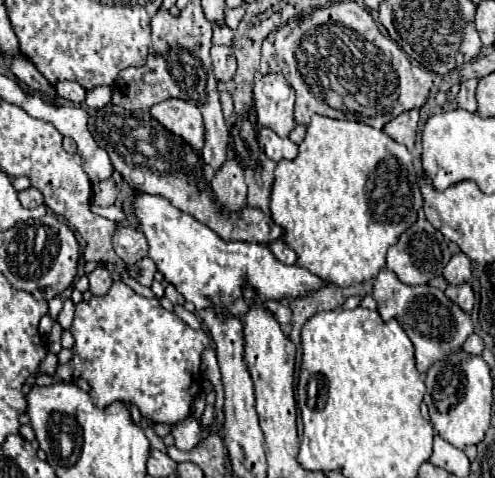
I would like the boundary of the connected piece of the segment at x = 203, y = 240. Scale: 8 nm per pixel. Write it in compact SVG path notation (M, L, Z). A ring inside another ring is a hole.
M135 191L131 211L137 219L139 231L147 237L149 257L155 261L159 273L163 273L163 277L187 301L191 301L197 311L213 307L223 315L243 315L253 305L261 305L269 299L281 301L283 297L305 297L327 285L321 277L311 275L299 265L283 265L267 245L223 241L207 225L197 221L193 215L175 209L159 195ZM245 289L251 289L255 299L245 301Z

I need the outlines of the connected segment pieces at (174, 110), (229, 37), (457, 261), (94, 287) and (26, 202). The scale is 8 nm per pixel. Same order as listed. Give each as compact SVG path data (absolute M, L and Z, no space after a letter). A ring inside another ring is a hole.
M167 99L151 107L153 119L157 119L167 131L179 135L193 151L201 157L201 149L205 143L205 123L201 111L183 101L183 99Z
M229 27L213 29L213 45L231 45L231 41L233 41L233 29Z
M457 253L451 257L447 267L443 269L443 279L447 285L463 285L471 279L471 259L465 253Z
M95 269L89 273L89 291L97 297L103 297L111 289L111 273L107 269Z
M29 187L29 189L25 189L25 191L19 193L19 201L21 201L21 205L23 205L25 209L35 209L35 207L43 205L43 195L41 195L39 189Z

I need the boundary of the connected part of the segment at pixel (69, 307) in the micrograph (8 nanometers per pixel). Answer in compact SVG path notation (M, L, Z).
M67 299L63 303L63 309L61 309L59 317L57 317L57 321L59 321L59 325L61 325L63 331L67 331L71 327L71 323L73 323L73 309L75 309L75 305L71 303L71 299Z

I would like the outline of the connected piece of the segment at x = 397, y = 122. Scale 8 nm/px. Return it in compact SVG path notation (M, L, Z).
M411 109L411 111L401 113L401 115L395 117L393 121L389 121L389 123L383 127L383 131L385 131L391 139L395 139L397 143L405 145L407 149L413 149L417 123L419 123L419 109Z

